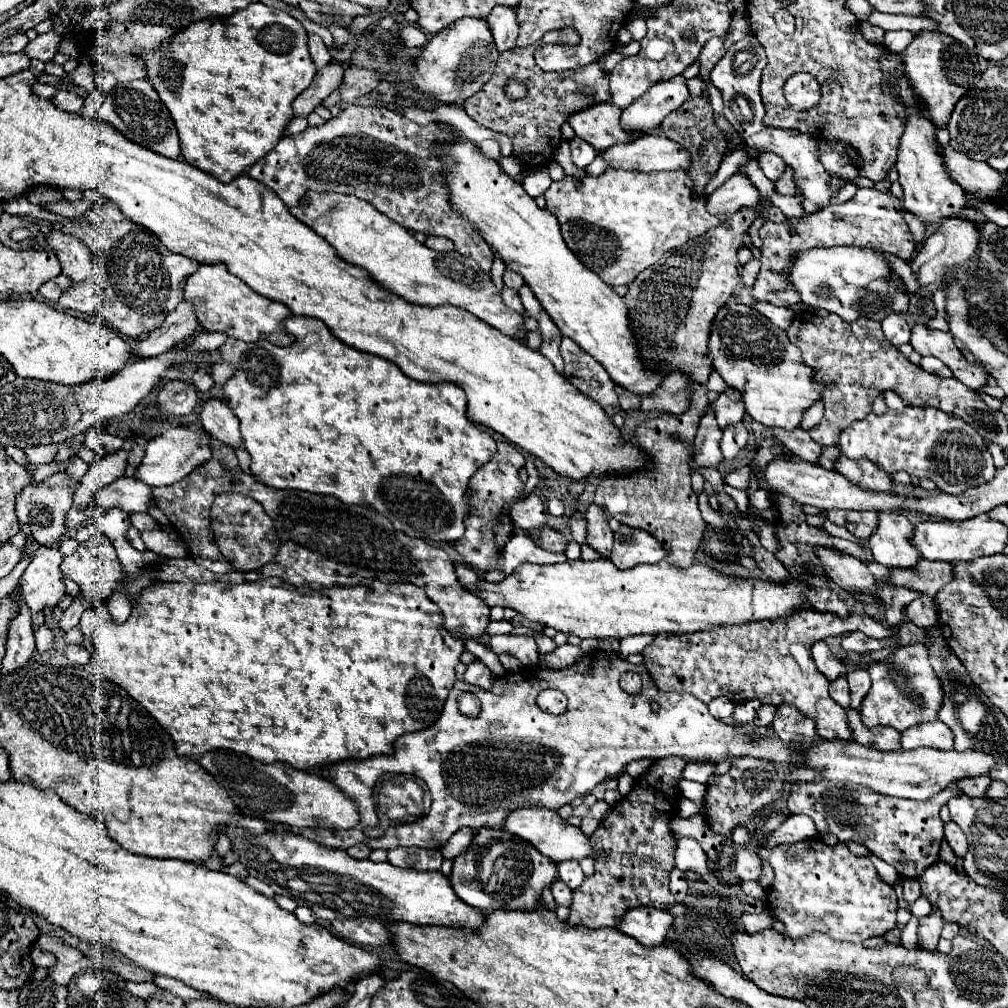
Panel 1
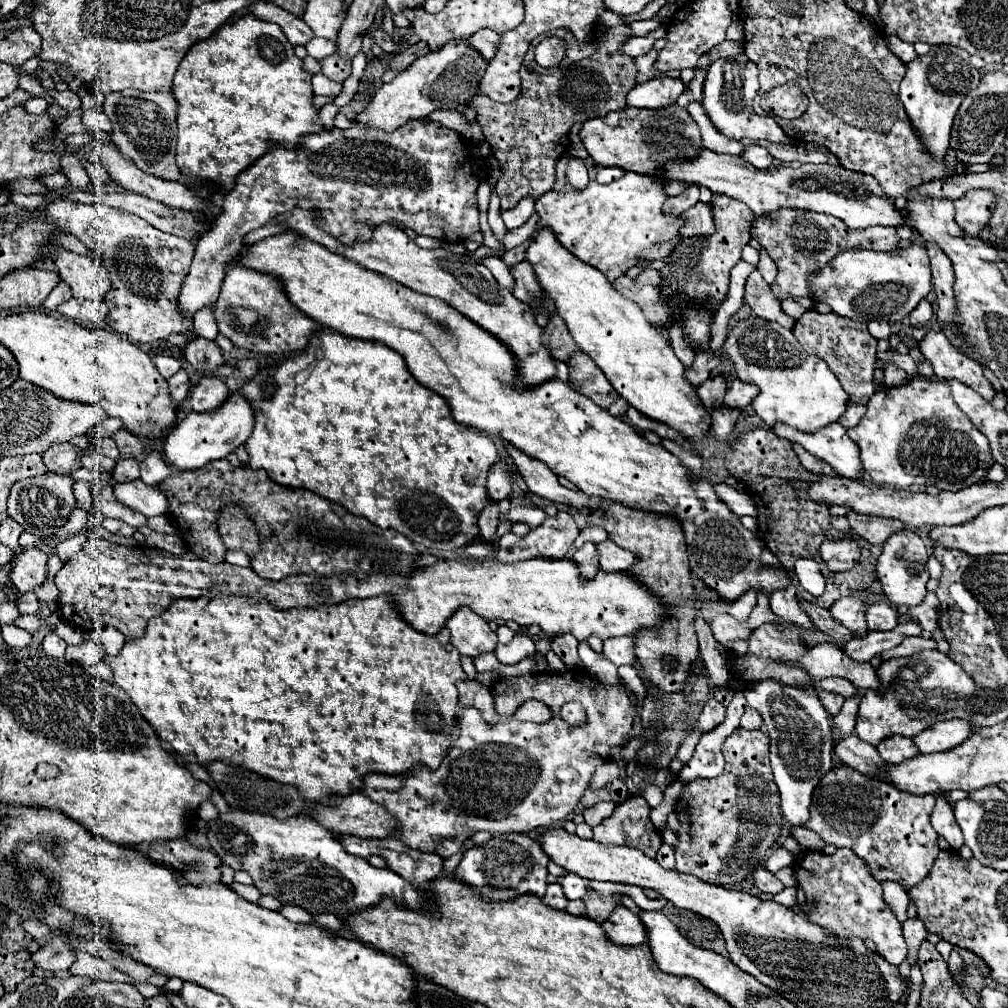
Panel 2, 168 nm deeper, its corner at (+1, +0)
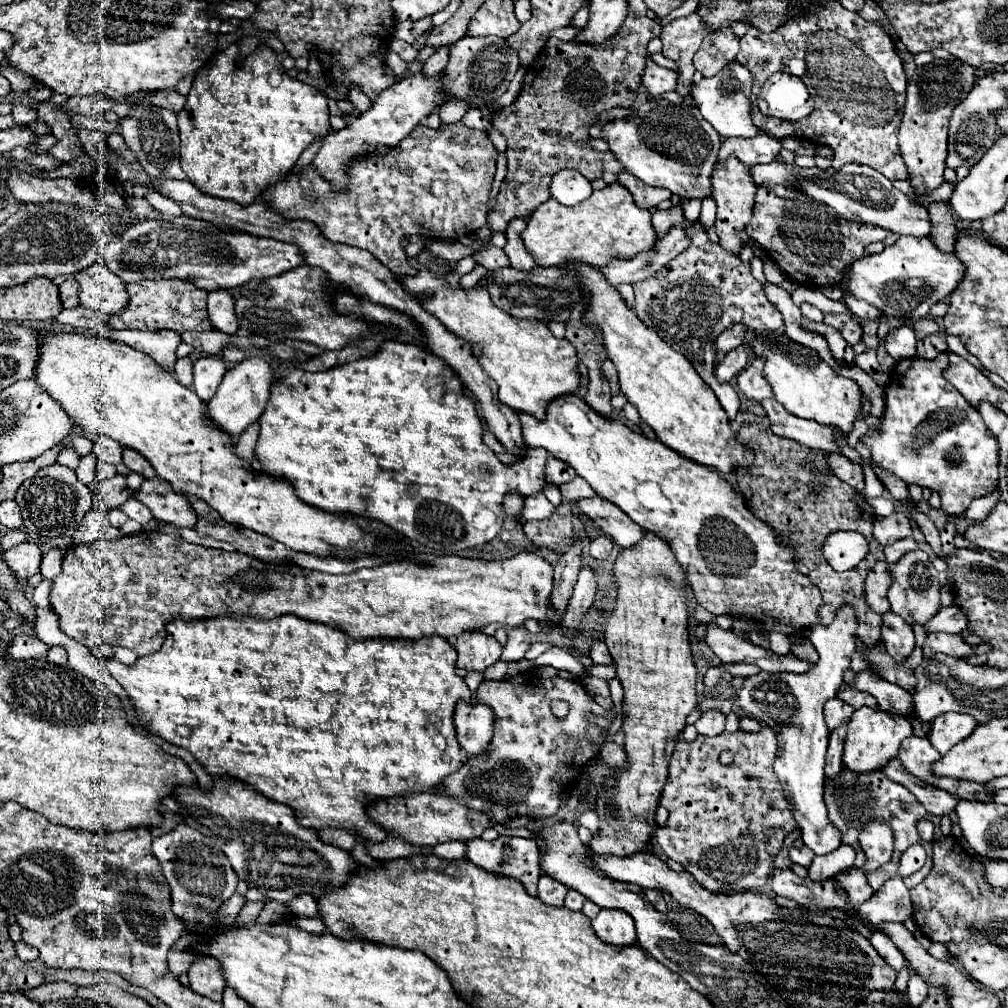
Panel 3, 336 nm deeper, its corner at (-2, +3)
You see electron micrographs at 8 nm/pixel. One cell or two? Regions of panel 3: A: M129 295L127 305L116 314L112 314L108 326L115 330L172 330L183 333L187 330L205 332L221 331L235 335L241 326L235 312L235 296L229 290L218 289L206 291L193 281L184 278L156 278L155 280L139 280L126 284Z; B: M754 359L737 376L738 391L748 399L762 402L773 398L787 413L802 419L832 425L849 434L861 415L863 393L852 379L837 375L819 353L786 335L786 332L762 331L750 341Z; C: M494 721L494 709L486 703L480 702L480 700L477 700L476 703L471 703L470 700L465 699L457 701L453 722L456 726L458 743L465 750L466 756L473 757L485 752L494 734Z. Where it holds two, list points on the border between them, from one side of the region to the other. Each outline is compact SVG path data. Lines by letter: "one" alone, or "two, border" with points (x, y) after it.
A: two, border (208, 291), (206, 295), (206, 311), (213, 329)
B: two, border (754, 358), (760, 357), (764, 361), (763, 375), (771, 387), (773, 397)
C: one

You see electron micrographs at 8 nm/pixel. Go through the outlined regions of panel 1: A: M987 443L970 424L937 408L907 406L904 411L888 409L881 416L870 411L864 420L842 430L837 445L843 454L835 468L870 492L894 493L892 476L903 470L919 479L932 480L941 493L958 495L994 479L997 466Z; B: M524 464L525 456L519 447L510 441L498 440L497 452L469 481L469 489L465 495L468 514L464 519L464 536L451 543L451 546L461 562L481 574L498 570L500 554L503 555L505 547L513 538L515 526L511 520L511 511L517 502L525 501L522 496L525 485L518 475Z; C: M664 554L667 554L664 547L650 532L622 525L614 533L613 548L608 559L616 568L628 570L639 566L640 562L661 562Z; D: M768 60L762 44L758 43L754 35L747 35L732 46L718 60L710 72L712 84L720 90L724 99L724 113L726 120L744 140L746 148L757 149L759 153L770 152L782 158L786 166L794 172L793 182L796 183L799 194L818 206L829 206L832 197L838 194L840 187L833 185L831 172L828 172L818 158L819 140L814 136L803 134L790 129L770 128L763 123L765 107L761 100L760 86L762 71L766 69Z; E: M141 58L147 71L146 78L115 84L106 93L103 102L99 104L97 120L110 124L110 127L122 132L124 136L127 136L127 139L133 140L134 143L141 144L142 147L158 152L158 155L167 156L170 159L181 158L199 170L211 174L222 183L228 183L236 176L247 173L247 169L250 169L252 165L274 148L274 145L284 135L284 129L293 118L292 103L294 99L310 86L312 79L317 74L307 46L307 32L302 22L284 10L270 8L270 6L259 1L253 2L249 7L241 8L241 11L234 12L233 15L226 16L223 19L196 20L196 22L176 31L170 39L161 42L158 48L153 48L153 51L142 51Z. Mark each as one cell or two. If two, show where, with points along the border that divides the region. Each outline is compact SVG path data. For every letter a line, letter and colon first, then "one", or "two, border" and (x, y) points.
A: two, border (843, 455), (851, 459), (868, 459), (880, 466), (891, 477)
B: one
C: one
D: one
E: two, border (144, 79), (150, 83), (171, 115), (178, 136), (180, 157)

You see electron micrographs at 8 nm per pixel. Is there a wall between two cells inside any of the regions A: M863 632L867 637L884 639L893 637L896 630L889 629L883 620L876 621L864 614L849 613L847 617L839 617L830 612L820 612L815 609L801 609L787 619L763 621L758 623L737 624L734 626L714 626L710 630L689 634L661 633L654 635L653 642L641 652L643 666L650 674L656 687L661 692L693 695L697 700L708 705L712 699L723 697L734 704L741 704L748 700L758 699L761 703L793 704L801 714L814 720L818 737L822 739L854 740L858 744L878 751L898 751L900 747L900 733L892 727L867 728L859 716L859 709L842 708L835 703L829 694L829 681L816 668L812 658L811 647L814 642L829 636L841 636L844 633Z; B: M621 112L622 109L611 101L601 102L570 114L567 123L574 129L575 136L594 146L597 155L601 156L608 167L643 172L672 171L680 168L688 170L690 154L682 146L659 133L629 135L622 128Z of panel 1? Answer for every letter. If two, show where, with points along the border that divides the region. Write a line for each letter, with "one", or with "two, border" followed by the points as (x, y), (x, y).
A: two, border (845, 709), (847, 724), (853, 738)
B: two, border (637, 137), (624, 143), (609, 145), (597, 151)

